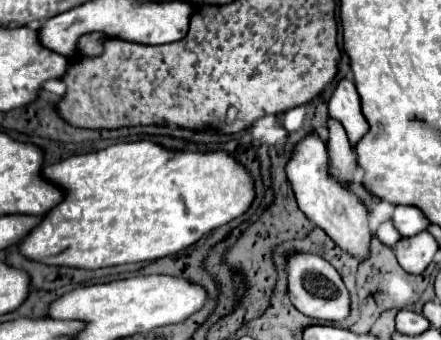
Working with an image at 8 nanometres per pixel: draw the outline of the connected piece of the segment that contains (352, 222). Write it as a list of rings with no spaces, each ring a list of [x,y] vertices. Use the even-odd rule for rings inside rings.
[[[316,133],[308,135],[294,149],[294,155],[286,167],[286,173],[288,173],[288,181],[292,183],[292,189],[296,193],[298,207],[304,211],[304,215],[310,221],[314,221],[316,227],[324,229],[340,249],[344,249],[358,261],[366,261],[370,257],[370,241],[374,237],[374,233],[368,225],[368,207],[360,199],[354,201],[352,191],[348,187],[340,185],[340,181],[336,181],[336,177],[332,177],[326,145]]]

